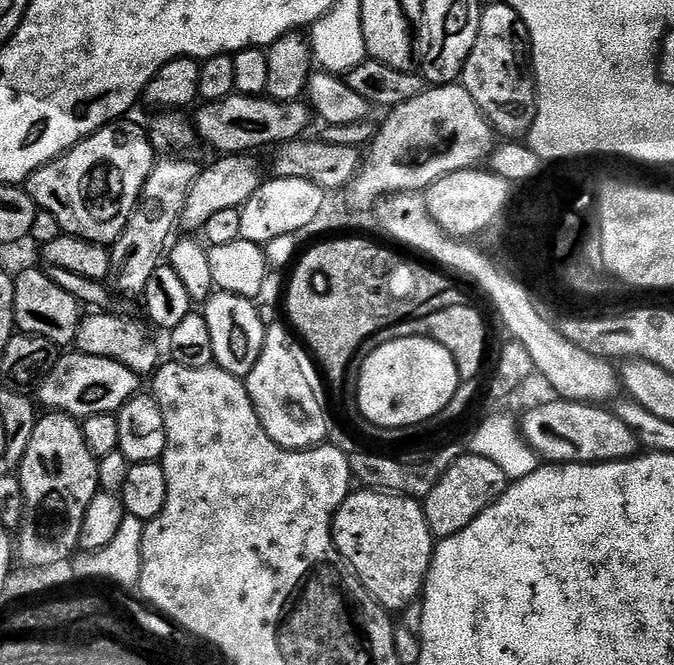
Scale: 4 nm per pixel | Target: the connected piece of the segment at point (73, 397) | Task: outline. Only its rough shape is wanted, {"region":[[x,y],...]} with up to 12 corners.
{"region":[[69,351],[38,389],[45,409],[119,413],[141,373]]}

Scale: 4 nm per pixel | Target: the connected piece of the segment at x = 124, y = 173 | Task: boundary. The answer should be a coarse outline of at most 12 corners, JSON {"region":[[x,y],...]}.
{"region":[[99,128],[28,177],[67,235],[111,246],[158,153]]}

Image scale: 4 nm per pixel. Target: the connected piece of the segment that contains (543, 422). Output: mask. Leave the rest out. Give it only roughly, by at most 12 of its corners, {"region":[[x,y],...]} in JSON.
{"region":[[559,399],[523,413],[537,457],[613,464],[641,451],[615,411]]}

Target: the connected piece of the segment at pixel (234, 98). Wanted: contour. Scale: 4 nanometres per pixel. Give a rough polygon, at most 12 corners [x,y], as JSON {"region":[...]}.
{"region":[[233,94],[194,116],[220,154],[299,140],[307,103]]}

